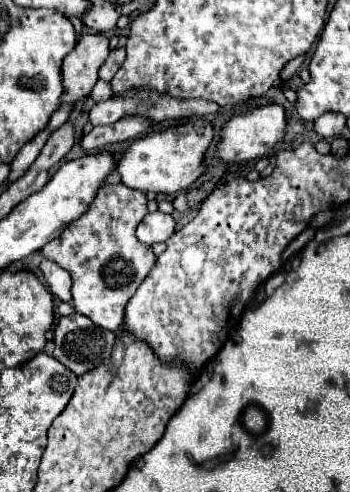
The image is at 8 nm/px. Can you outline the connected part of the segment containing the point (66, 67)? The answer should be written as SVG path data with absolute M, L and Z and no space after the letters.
M85 34L77 46L65 56L61 66L61 76L65 92L61 96L63 104L77 104L87 98L97 82L97 70L109 54L109 40L103 34Z

